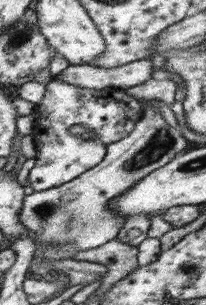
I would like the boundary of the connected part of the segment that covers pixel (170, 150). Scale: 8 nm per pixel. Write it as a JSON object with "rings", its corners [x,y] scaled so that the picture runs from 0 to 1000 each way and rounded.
{"rings":[[[767,328],[694,331],[694,374],[646,426],[587,459],[515,472],[510,511],[481,538],[316,603],[117,639],[87,702],[92,728],[136,754],[165,757],[160,784],[194,790],[160,846],[189,846],[257,872],[286,852],[345,849],[359,826],[461,813],[539,787],[573,764],[568,734],[592,738],[617,708],[563,708],[544,689],[524,689],[524,656],[592,639],[665,590],[782,551],[913,479],[869,426],[806,410],[782,374],[752,370],[733,351]]]}

